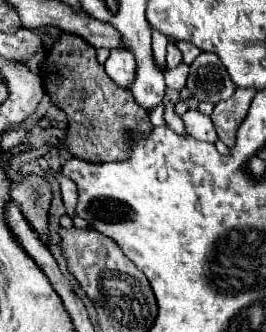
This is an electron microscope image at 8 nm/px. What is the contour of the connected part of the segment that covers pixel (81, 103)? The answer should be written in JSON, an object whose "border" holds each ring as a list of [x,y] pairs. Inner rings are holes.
{"border":[[[66,33],[60,37],[58,43],[52,45],[40,75],[44,79],[44,87],[48,91],[48,95],[52,97],[52,103],[56,107],[60,107],[70,121],[70,129],[68,129],[68,137],[66,137],[66,145],[70,149],[70,153],[74,157],[80,159],[88,159],[88,161],[122,161],[128,157],[128,137],[126,131],[134,131],[134,133],[148,133],[152,129],[152,123],[148,119],[148,109],[140,107],[134,99],[132,93],[120,85],[116,85],[104,71],[104,67],[96,61],[96,49],[86,43],[84,39],[80,39],[78,35]]]}

